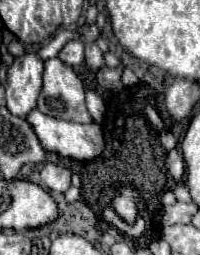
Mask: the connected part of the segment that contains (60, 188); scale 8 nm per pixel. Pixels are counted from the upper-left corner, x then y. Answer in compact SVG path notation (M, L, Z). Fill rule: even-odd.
M43 162L41 170L41 180L49 190L55 192L67 192L71 186L71 172L65 166L57 166L53 162Z

